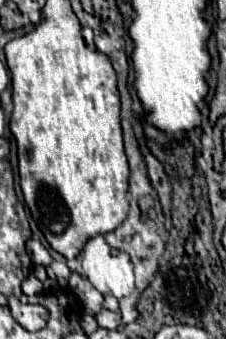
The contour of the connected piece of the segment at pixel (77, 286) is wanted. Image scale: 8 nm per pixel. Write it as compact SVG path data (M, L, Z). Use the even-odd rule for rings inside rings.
M71 273L71 277L69 277L69 289L77 295L79 305L81 305L81 309L83 309L85 315L95 315L95 313L99 313L103 309L101 307L103 305L103 295L87 279L83 279L81 275Z

